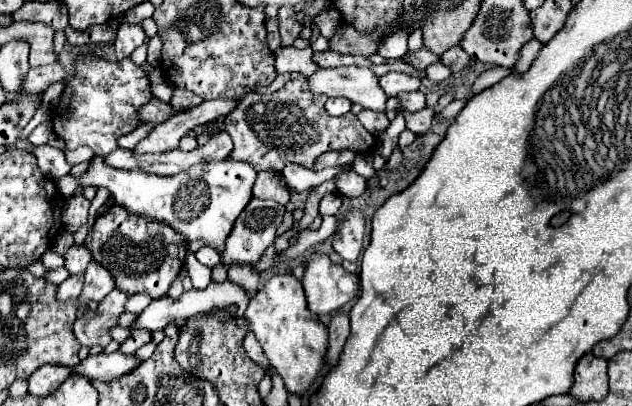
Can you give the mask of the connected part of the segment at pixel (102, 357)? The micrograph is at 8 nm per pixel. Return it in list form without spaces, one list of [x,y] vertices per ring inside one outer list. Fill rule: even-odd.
[[[99,353],[99,355],[89,355],[85,361],[81,361],[73,373],[85,375],[89,379],[99,379],[99,381],[111,381],[115,377],[127,375],[135,371],[141,365],[141,359],[137,359],[133,353]]]

